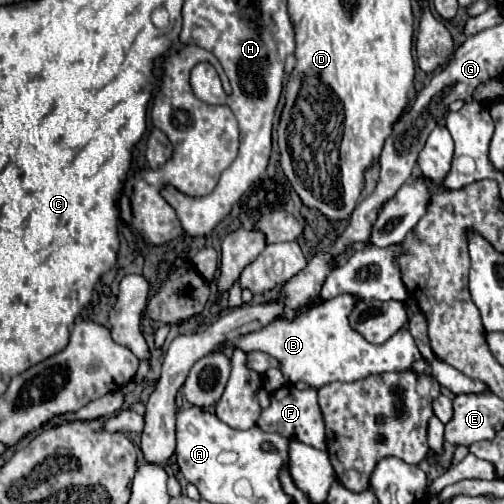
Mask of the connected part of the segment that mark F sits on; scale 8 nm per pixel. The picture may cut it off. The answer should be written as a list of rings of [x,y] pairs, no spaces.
[[[286,384],[278,388],[276,392],[270,394],[270,406],[262,410],[258,418],[258,426],[266,432],[278,432],[290,440],[304,442],[308,446],[314,446],[318,450],[326,450],[326,440],[324,440],[324,420],[322,412],[318,408],[318,396],[314,388],[308,390],[298,390],[292,384]]]

